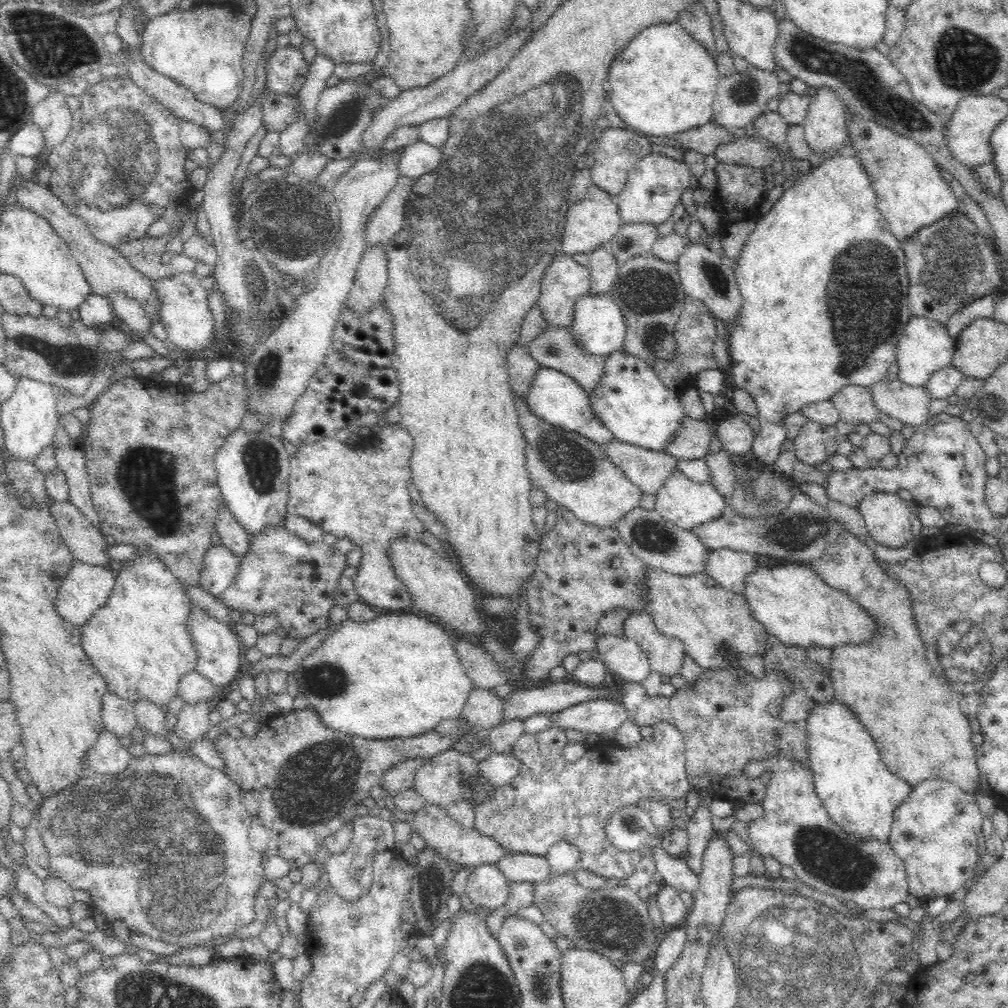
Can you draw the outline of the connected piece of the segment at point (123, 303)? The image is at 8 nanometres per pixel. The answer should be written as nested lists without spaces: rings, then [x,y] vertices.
[[[119,290],[108,292],[106,299],[112,305],[116,320],[126,324],[133,339],[143,340],[144,334],[150,330],[152,323],[144,312],[145,304],[130,298]]]

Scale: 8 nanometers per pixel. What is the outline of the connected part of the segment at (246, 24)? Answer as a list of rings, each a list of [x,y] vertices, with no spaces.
[[[203,1],[184,12],[175,10],[143,23],[139,52],[148,66],[187,86],[198,101],[227,111],[245,89],[242,61],[252,24],[249,14]]]

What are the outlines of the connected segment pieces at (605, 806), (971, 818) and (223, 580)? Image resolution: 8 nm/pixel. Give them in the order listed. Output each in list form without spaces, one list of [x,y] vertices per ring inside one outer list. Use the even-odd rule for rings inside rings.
[[[660,722],[654,727],[654,729],[655,731],[654,736],[652,736],[652,741],[644,740],[631,747],[611,748],[608,756],[602,756],[598,750],[592,751],[592,753],[590,751],[582,751],[579,758],[574,760],[568,760],[568,757],[562,753],[564,746],[566,746],[569,741],[566,739],[565,732],[560,728],[551,727],[538,733],[525,733],[523,736],[520,736],[519,740],[516,741],[516,744],[511,750],[512,755],[520,760],[520,772],[516,774],[516,778],[512,778],[512,782],[508,782],[508,784],[496,787],[495,790],[492,790],[492,794],[488,796],[488,800],[486,800],[486,802],[476,802],[476,806],[473,807],[475,814],[474,828],[478,832],[492,837],[492,839],[496,840],[501,847],[504,847],[504,849],[510,851],[511,853],[530,853],[538,856],[545,856],[546,852],[550,850],[550,846],[552,846],[552,844],[556,844],[556,842],[560,840],[565,840],[566,842],[578,847],[578,850],[580,851],[580,868],[584,867],[586,870],[590,870],[594,874],[600,875],[605,879],[616,878],[618,881],[621,878],[627,879],[632,872],[634,872],[637,862],[640,862],[645,853],[641,851],[626,852],[618,850],[618,848],[616,848],[608,840],[604,825],[609,819],[609,816],[621,806],[629,804],[642,805],[645,799],[660,800],[662,803],[670,804],[670,802],[667,802],[666,800],[685,798],[686,794],[688,794],[690,790],[695,789],[694,786],[692,786],[692,783],[688,781],[685,771],[686,746],[683,741],[684,737],[682,737],[682,734],[668,722]]]
[[[926,779],[908,793],[904,802],[894,811],[889,834],[889,845],[903,860],[909,882],[909,894],[915,897],[946,897],[964,886],[974,875],[978,862],[978,838],[982,836],[983,814],[973,793],[964,792],[958,785],[938,779]]]
[[[212,545],[204,554],[199,587],[213,595],[221,596],[236,579],[240,558],[224,545]]]

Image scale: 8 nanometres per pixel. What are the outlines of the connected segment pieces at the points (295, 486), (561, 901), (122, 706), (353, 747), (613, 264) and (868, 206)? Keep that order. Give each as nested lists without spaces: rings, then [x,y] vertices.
[[[389,423],[388,425],[383,425],[377,427],[371,432],[365,432],[360,435],[359,441],[355,446],[347,446],[346,443],[338,442],[335,438],[324,437],[322,440],[318,440],[312,444],[302,444],[298,445],[298,450],[291,456],[290,460],[290,473],[289,473],[289,500],[287,501],[287,513],[290,515],[296,515],[308,519],[312,524],[320,527],[324,533],[332,533],[337,538],[342,538],[347,536],[353,542],[354,545],[360,546],[362,549],[362,559],[357,567],[358,576],[353,580],[353,586],[355,587],[356,593],[359,596],[359,601],[366,603],[376,609],[388,609],[388,610],[413,610],[412,600],[410,599],[410,594],[408,590],[405,590],[405,585],[396,577],[396,573],[392,565],[390,565],[390,557],[388,557],[388,548],[390,548],[390,542],[394,538],[402,538],[404,536],[407,540],[417,540],[422,541],[422,533],[425,527],[422,522],[413,514],[412,504],[413,501],[410,499],[408,492],[408,484],[411,483],[412,472],[411,472],[411,459],[414,451],[413,438],[410,433],[402,426],[400,423]]]
[[[554,874],[544,882],[534,882],[534,905],[544,913],[546,921],[555,928],[560,936],[572,941],[572,946],[603,955],[615,963],[635,962],[639,965],[649,966],[661,939],[661,934],[655,930],[650,919],[648,905],[642,901],[642,898],[638,897],[638,893],[626,886],[611,889],[602,888],[595,891],[580,885],[574,874]]]
[[[107,690],[102,698],[102,720],[106,731],[120,738],[130,735],[138,726],[134,705],[122,697]]]
[[[307,707],[303,710],[293,709],[286,714],[268,714],[262,718],[260,731],[255,738],[232,738],[228,734],[220,734],[214,747],[225,762],[224,772],[242,791],[250,793],[258,801],[258,818],[270,835],[269,854],[282,857],[292,869],[300,870],[305,864],[314,862],[327,836],[334,834],[345,821],[352,822],[356,816],[356,807],[370,795],[370,788],[380,785],[385,771],[407,759],[431,758],[434,754],[452,748],[468,731],[480,731],[478,727],[470,727],[466,722],[458,729],[460,732],[452,736],[440,736],[434,730],[416,737],[364,739],[331,730],[321,722],[320,715],[312,707]]]
[[[608,245],[596,248],[588,256],[587,267],[591,280],[589,294],[598,295],[609,292],[617,280],[619,262],[610,253]]]
[[[853,151],[828,156],[818,167],[811,167],[808,174],[803,174],[799,181],[796,180],[791,188],[786,189],[774,202],[772,210],[755,223],[754,230],[748,235],[742,253],[737,258],[736,269],[733,269],[743,301],[737,321],[734,321],[728,330],[727,345],[733,368],[734,386],[747,390],[757,406],[757,418],[761,428],[753,438],[750,451],[761,466],[772,469],[774,462],[778,459],[781,446],[786,440],[785,418],[787,414],[800,411],[800,408],[806,404],[814,404],[822,400],[830,401],[838,390],[848,384],[868,389],[872,384],[885,379],[888,368],[897,362],[895,354],[900,337],[906,324],[912,318],[908,298],[910,281],[904,264],[902,244],[886,227],[883,214],[877,207],[876,193],[872,188],[871,178]]]

